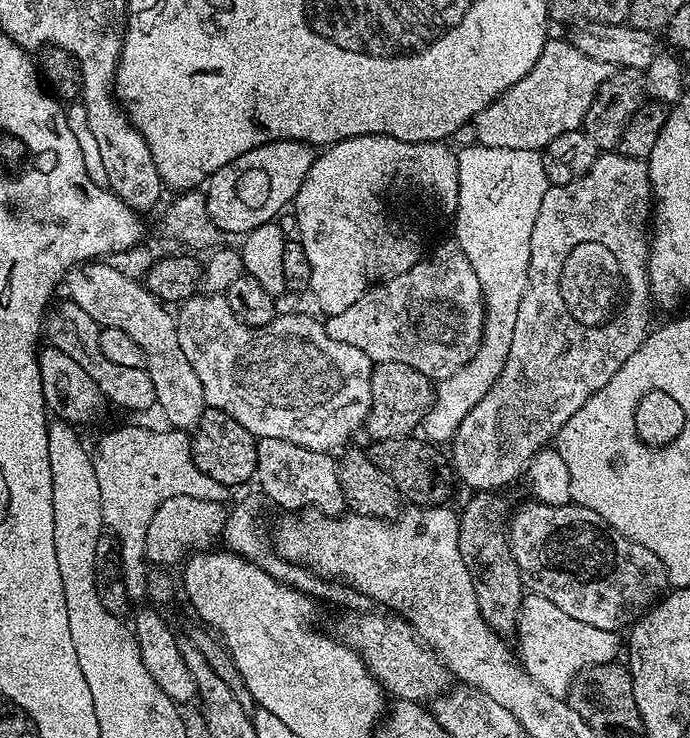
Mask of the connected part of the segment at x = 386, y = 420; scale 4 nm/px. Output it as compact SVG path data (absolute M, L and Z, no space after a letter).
M406 362L373 363L366 432L372 435L373 441L411 436L421 427L424 413L431 406L433 399L433 381L414 370L414 366L406 366Z

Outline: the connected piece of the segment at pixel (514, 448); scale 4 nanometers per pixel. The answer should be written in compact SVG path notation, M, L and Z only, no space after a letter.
M618 150L601 151L596 157L594 166L590 166L590 170L586 170L586 174L582 174L577 180L571 180L565 184L551 185L546 190L530 238L528 289L518 306L518 323L514 325L510 354L506 358L494 386L490 386L490 390L477 402L474 410L470 410L466 414L466 418L462 418L458 430L450 441L450 449L452 448L450 463L455 479L459 483L461 480L466 487L472 488L471 490L476 492L496 492L504 490L500 488L514 483L519 476L523 477L532 467L532 461L535 460L537 454L555 441L562 426L566 426L566 422L570 422L570 418L574 418L574 414L578 414L578 410L582 410L582 406L586 406L586 402L591 396L598 390L602 390L602 386L606 386L606 382L610 382L610 378L614 378L614 374L618 374L618 370L622 370L622 362L626 362L626 358L630 358L630 354L634 354L634 350L638 350L638 346L650 331L648 319L652 316L652 308L654 309L652 287L648 281L650 217L653 212L652 183L647 163L638 158L624 156Z

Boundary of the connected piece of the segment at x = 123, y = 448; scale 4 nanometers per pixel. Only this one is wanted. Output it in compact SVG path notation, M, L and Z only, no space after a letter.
M126 426L124 428L118 428L106 433L98 442L96 448L93 449L92 461L94 462L94 474L97 475L98 488L101 491L102 501L102 514L105 527L111 532L111 535L117 539L117 544L120 547L120 569L121 580L123 585L126 586L126 594L129 601L136 602L136 600L144 600L147 595L147 582L148 575L150 573L150 565L147 561L146 552L146 533L150 528L150 521L154 518L154 513L161 506L162 502L166 502L167 498L178 497L179 495L185 495L186 497L202 498L208 501L225 501L226 492L228 492L227 485L214 480L214 478L207 477L202 473L202 470L198 469L198 466L194 465L191 441L185 431L181 429L166 428L166 431L162 430L150 430L148 428L142 428L140 426Z

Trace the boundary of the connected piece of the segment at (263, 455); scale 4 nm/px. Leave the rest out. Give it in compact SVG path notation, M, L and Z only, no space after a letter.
M259 438L256 442L256 474L254 477L255 483L260 483L260 488L273 500L274 503L284 508L282 510L312 510L325 516L338 516L345 511L346 505L344 495L342 494L342 486L340 485L340 469L337 461L333 459L329 453L315 452L314 450L306 450L306 446L294 446L294 442L284 442L282 438Z

